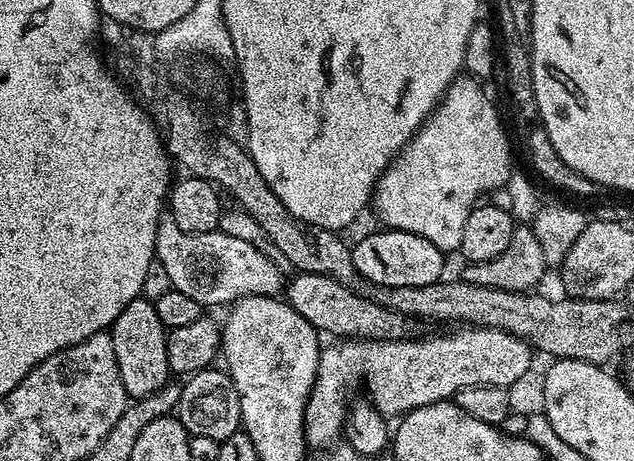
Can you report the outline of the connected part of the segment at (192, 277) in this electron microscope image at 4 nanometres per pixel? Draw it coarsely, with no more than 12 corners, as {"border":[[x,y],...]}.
{"border":[[163,213],[155,259],[200,307],[277,297],[286,278],[255,243],[190,233]]}

